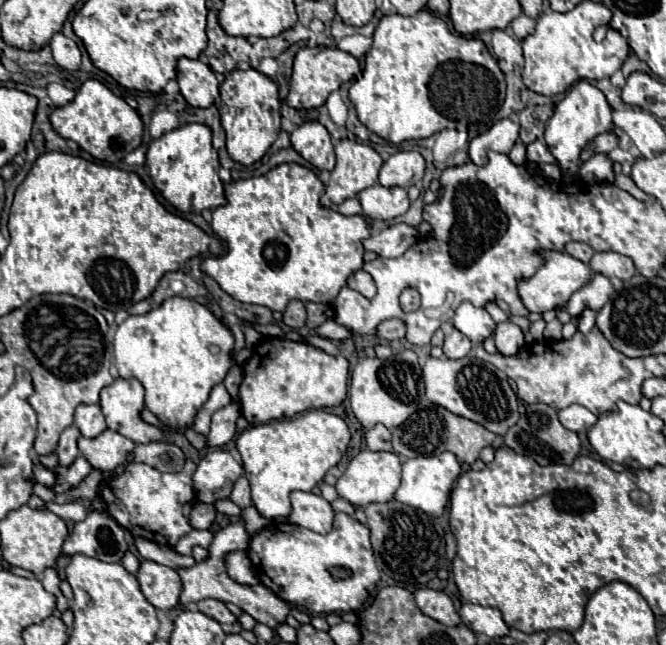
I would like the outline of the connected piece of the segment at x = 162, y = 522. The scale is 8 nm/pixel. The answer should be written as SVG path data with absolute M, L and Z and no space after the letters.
M130 461L122 475L110 479L110 515L126 527L132 535L158 541L160 545L174 547L180 537L190 533L188 513L194 505L192 475L196 471L194 461L186 461L178 473L160 473L148 465Z

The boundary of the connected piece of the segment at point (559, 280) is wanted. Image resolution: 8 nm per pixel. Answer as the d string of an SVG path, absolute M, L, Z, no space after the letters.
M546 251L544 253L544 265L536 271L536 275L532 279L520 281L518 293L520 293L524 305L530 311L544 313L544 311L550 311L550 309L564 307L568 303L570 295L574 291L578 291L580 287L584 287L592 279L592 275L594 275L594 271L588 265L584 265L578 259L574 259L572 255L566 255L566 251L562 251L562 253L558 253L558 251Z

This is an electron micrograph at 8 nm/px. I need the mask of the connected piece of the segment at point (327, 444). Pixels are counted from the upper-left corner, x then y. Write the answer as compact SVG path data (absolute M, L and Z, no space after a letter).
M324 409L246 429L236 439L236 449L242 457L244 475L250 483L252 505L256 511L270 521L276 517L288 517L292 509L290 493L296 489L312 491L324 479L326 471L342 459L348 443L350 429L344 419Z

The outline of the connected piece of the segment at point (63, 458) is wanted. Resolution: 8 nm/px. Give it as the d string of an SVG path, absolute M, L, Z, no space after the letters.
M70 425L70 427L66 427L62 431L60 441L58 441L58 447L56 447L56 455L58 455L58 461L60 461L60 467L62 469L70 467L74 463L74 459L80 455L78 445L76 445L78 437L80 437L80 431L78 431L76 425Z

